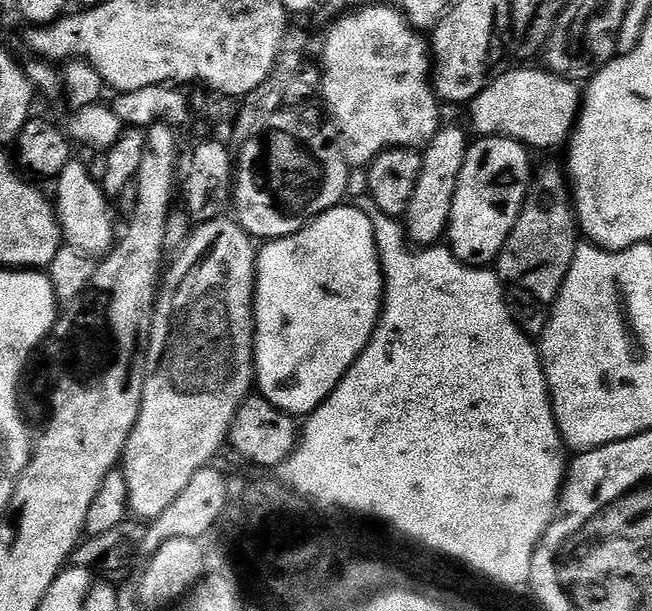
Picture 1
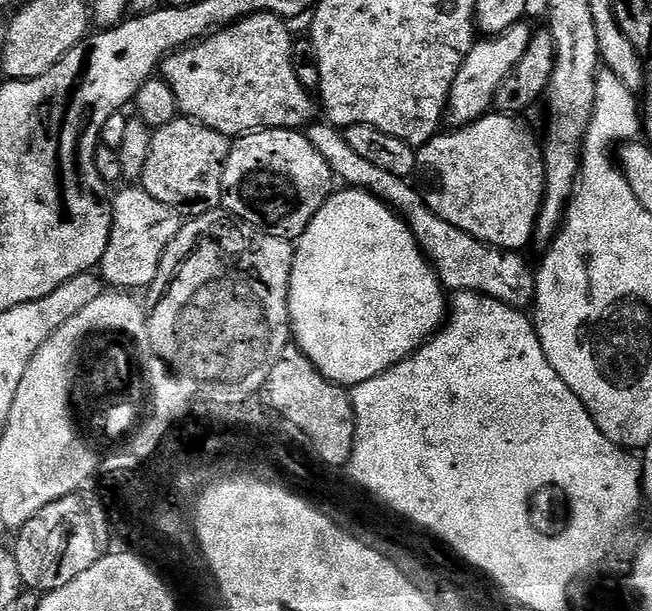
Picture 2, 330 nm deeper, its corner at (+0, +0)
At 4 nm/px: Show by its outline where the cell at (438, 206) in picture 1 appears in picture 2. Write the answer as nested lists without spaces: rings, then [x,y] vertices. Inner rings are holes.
[[[521,22],[497,36],[477,39],[466,62],[462,62],[462,70],[458,70],[458,78],[454,78],[454,86],[450,86],[443,119],[449,129],[465,128],[489,115],[496,103],[496,92],[504,85],[514,66],[518,66],[522,54],[526,54],[526,46],[530,46],[533,31],[533,25]]]

